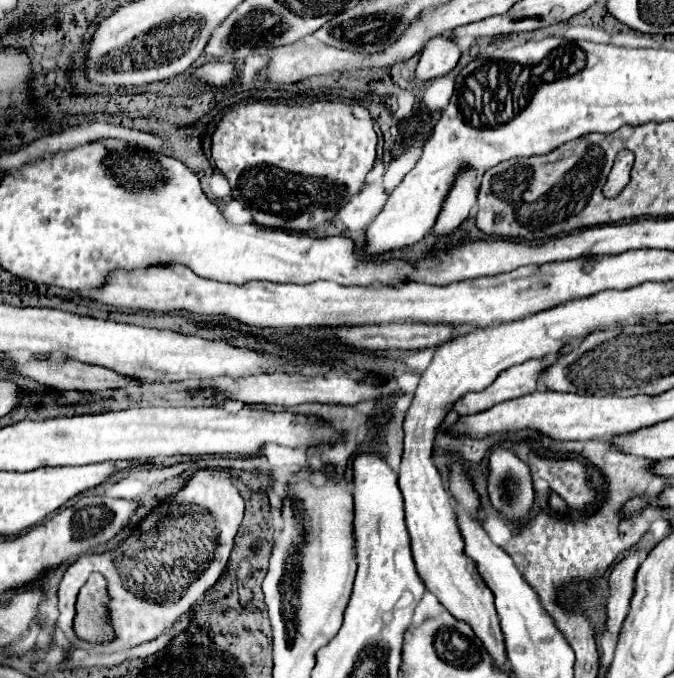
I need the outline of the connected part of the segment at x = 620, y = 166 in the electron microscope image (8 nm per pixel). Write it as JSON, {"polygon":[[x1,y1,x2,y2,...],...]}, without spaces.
{"polygon":[[622,149,622,151,616,155,614,167,612,167,610,175,608,175,608,181,606,181,606,185,602,187,604,197,610,197,610,199,612,199,612,197,618,197,618,193,628,185,632,163,634,163,632,151]]}

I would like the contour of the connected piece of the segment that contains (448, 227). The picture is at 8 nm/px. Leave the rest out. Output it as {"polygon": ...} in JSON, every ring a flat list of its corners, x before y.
{"polygon":[[464,169,464,173,460,173,460,177,452,181,452,189,448,189,448,197,444,199,444,205,432,229,434,237,440,239,452,235,470,217,478,195,476,181,478,173,472,173,472,169]]}

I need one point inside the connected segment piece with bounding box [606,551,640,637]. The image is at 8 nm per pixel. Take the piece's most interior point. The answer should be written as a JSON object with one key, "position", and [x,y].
{"position":[622,575]}

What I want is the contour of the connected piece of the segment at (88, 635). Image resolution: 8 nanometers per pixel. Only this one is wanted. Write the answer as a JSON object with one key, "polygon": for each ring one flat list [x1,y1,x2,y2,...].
{"polygon":[[92,573,78,593,74,633,88,643,110,643,116,639,116,629,110,621,110,595,104,575]]}

